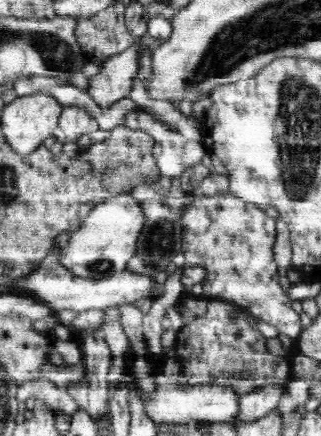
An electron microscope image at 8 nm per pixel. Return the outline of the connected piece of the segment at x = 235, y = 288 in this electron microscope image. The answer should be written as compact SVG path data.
M226 192L216 197L195 199L181 213L180 219L185 225L182 250L186 263L207 264L207 279L203 281L207 283L207 290L202 297L209 299L223 296L223 298L247 308L259 320L265 321L269 325L275 325L281 334L292 338L297 343L298 337L304 333L303 321L293 309L293 300L286 291L283 291L278 282L278 265L274 252L276 229L274 219L265 214L264 207L237 201Z

